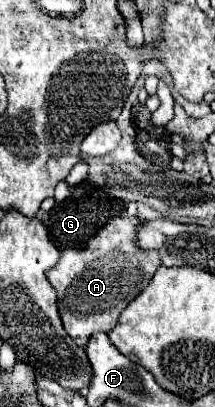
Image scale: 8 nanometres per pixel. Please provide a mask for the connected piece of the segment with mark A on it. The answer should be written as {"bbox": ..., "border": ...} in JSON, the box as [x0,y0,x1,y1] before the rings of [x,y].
{"bbox":[47,217,161,349],"border":[[[113,217],[87,241],[85,247],[63,249],[59,263],[47,271],[47,279],[57,291],[63,327],[81,349],[87,347],[93,333],[107,333],[117,325],[121,311],[151,283],[157,267],[161,265],[159,251],[137,247],[139,223],[143,223],[139,217]]]}

